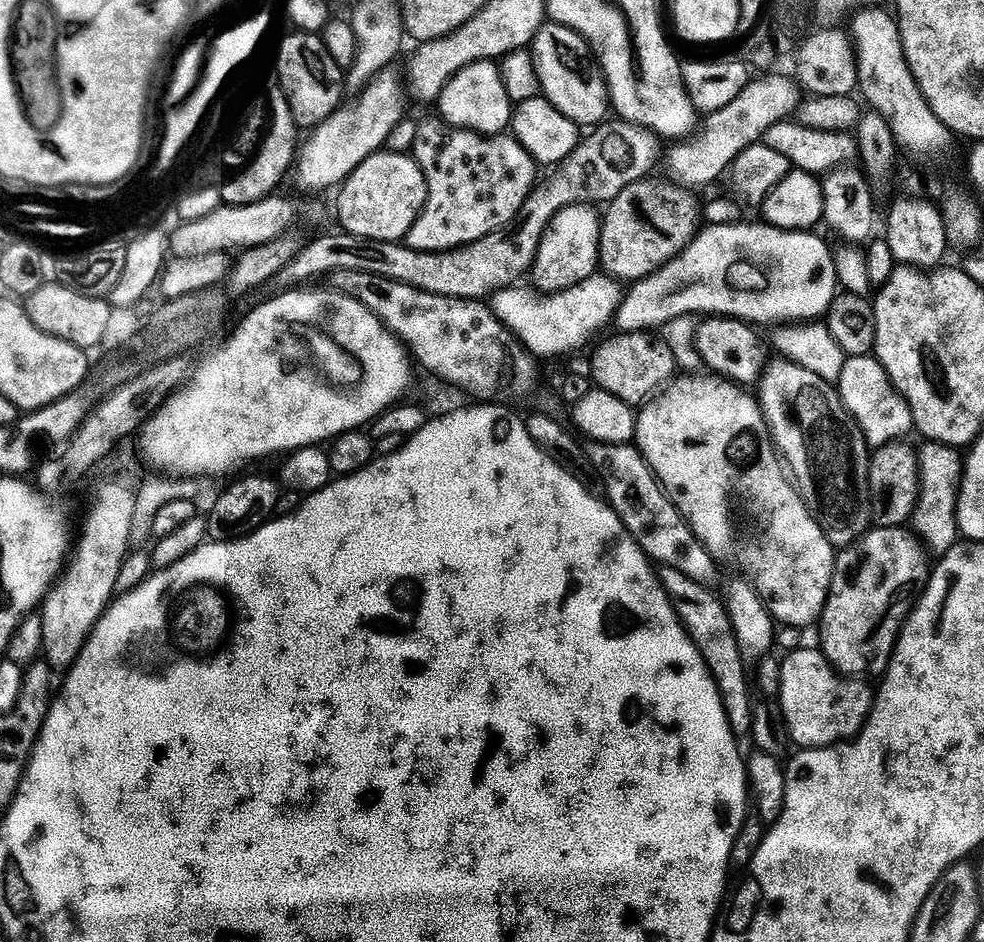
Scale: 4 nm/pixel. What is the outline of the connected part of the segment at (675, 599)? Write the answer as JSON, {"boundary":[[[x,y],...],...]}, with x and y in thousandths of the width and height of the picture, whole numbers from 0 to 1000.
{"boundary":[[[672,602],[669,610],[671,621],[683,636],[683,644],[687,646],[687,655],[699,672],[709,694],[717,703],[722,715],[732,734],[736,753],[740,759],[740,770],[750,783],[760,783],[764,779],[764,746],[766,737],[760,731],[762,709],[758,704],[754,690],[750,686],[750,677],[746,673],[746,665],[740,655],[737,638],[724,630],[725,625],[717,620],[710,620],[705,614],[699,614],[684,603]]]}

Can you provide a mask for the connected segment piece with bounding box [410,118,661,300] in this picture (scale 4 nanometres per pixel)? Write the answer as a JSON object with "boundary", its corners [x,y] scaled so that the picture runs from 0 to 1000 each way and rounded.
{"boundary":[[[629,125],[621,130],[615,130],[605,138],[592,145],[584,159],[578,163],[569,174],[552,184],[551,190],[542,200],[541,205],[535,210],[530,223],[521,231],[519,238],[508,245],[498,248],[481,259],[475,259],[473,263],[464,263],[460,266],[450,269],[447,273],[443,270],[427,270],[423,275],[423,289],[419,289],[417,300],[420,306],[427,306],[431,310],[444,310],[447,314],[463,314],[467,318],[488,318],[499,315],[512,306],[521,305],[525,299],[538,292],[541,280],[545,277],[545,271],[549,264],[549,255],[553,252],[553,245],[559,240],[559,236],[575,219],[588,217],[595,211],[598,203],[606,204],[605,215],[610,219],[621,217],[628,206],[641,195],[649,195],[655,190],[654,187],[668,174],[667,160],[670,159],[672,150],[666,140],[658,136],[650,136],[647,132],[639,132]]]}

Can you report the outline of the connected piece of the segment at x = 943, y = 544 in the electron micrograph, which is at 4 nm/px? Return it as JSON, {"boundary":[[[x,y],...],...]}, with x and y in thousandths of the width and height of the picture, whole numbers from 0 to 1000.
{"boundary":[[[936,470],[933,479],[935,495],[935,528],[927,544],[925,561],[944,587],[958,588],[974,576],[972,559],[972,531],[976,528],[976,506],[980,504],[977,481],[961,471]]]}

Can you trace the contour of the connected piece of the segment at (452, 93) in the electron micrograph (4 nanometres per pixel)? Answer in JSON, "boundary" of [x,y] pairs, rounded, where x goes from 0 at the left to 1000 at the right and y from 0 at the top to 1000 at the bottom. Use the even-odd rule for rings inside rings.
{"boundary":[[[491,64],[479,68],[463,80],[451,93],[445,114],[450,131],[463,138],[475,138],[492,146],[503,146],[517,139],[520,130],[520,105],[510,91],[507,67]]]}

